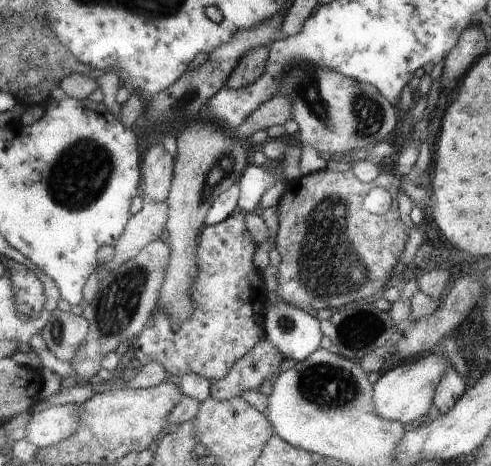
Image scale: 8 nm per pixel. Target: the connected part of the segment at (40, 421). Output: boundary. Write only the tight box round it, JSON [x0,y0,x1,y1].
[25,404,82,450]

